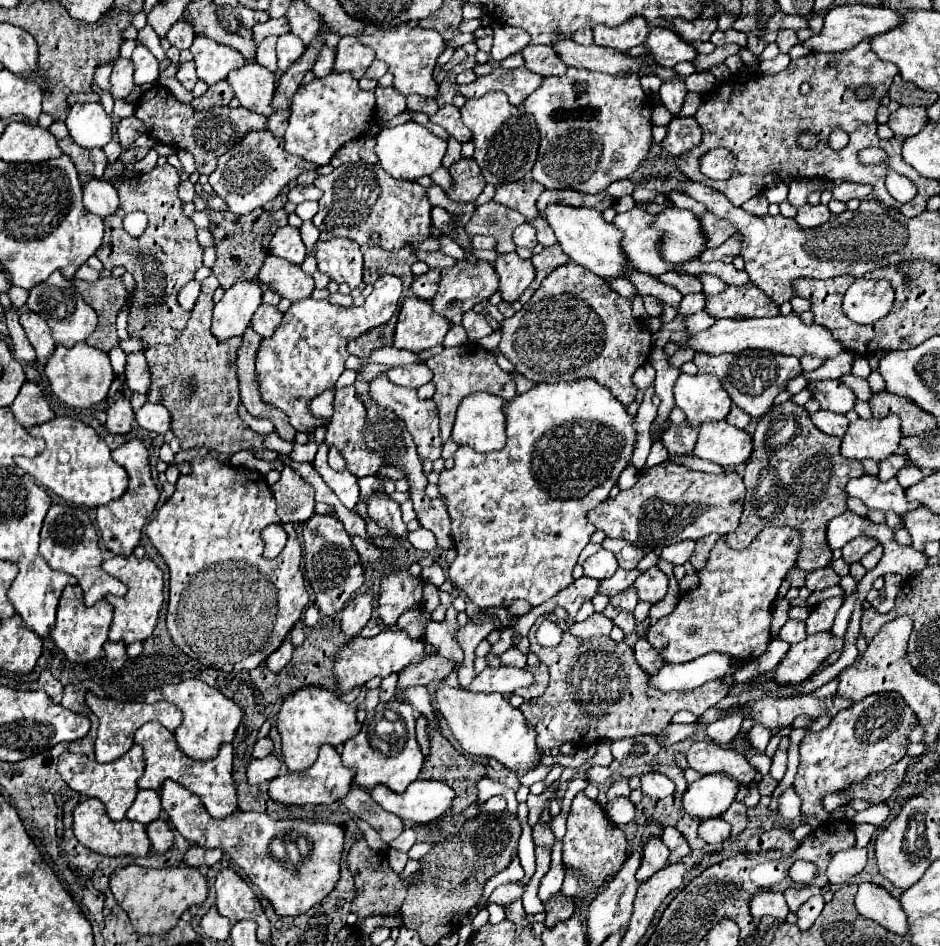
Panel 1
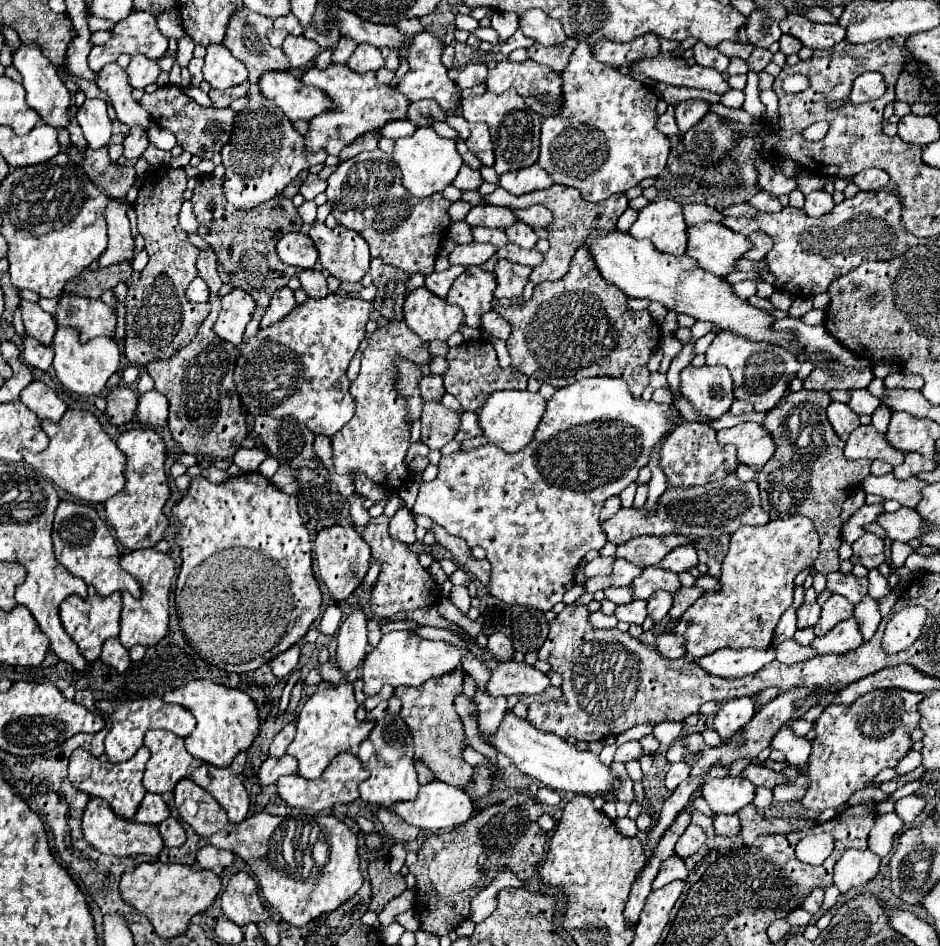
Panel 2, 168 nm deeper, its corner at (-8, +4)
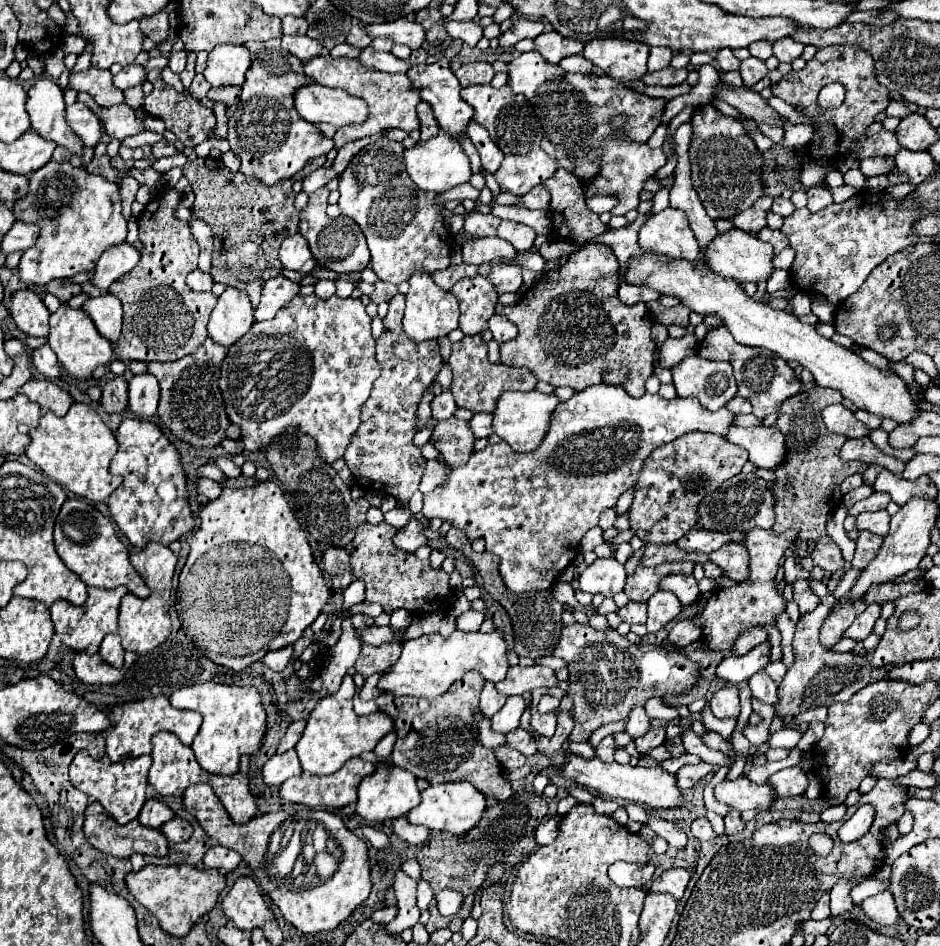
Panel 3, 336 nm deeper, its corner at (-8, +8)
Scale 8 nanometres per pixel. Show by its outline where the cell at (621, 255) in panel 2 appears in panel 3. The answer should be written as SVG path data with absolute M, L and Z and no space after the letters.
M641 254L639 260L629 262L629 272L625 274L625 282L649 286L665 296L675 296L681 300L681 304L689 306L691 310L703 316L717 314L723 320L723 324L729 328L733 338L743 346L767 348L779 354L787 362L789 360L799 362L803 368L807 368L813 374L817 386L839 390L843 398L849 398L857 408L877 414L879 418L891 418L897 424L907 424L909 420L915 420L917 414L921 412L917 402L911 398L907 384L897 374L867 364L853 350L823 338L815 330L815 326L799 322L797 316L755 302L741 290L737 282L721 278L719 274L709 270L703 262L675 260L673 264L663 264L655 254Z

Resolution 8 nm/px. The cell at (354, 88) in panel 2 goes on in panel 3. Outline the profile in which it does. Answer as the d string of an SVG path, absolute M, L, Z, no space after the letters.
M317 56L311 62L305 64L305 74L323 86L329 88L339 88L339 90L349 90L349 94L355 94L357 98L363 98L369 104L369 120L365 124L359 126L343 126L335 132L333 140L335 140L335 148L339 150L343 144L369 136L369 134L379 134L383 130L417 130L419 118L417 118L417 104L421 102L419 98L419 90L415 90L411 86L411 80L407 78L407 74L387 74L387 72L379 72L379 70L371 70L363 64L359 64L359 60L351 60L351 58L331 58L331 56Z

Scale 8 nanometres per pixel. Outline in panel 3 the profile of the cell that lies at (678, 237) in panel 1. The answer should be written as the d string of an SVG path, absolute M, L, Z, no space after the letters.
M733 228L731 232L727 234L717 234L713 244L709 246L709 250L705 252L707 254L707 260L709 260L709 266L711 270L715 270L715 274L723 274L723 278L731 278L735 282L767 282L769 276L773 274L773 246L771 244L765 244L761 242L755 234L749 234L749 232L743 232L739 228Z

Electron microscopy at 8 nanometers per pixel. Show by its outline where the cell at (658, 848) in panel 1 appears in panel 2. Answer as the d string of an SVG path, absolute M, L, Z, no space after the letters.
M671 856L667 858L667 862L663 862L663 866L659 866L659 874L655 876L655 882L653 882L653 890L657 888L663 888L665 884L673 882L673 880L685 880L687 878L687 868L685 868L685 862L679 858L679 856Z

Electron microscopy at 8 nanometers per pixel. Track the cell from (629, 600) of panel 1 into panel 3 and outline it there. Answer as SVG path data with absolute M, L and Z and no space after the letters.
M629 602L627 606L619 608L617 614L627 624L645 624L645 620L647 620L647 604L643 604L643 602Z

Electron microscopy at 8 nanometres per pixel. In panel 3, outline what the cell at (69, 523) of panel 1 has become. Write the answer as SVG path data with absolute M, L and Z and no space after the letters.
M65 500L57 522L55 522L55 548L61 560L71 572L75 572L87 586L97 588L117 588L127 586L131 594L147 598L151 590L145 586L143 578L135 572L129 562L129 550L119 540L113 524L87 500Z

